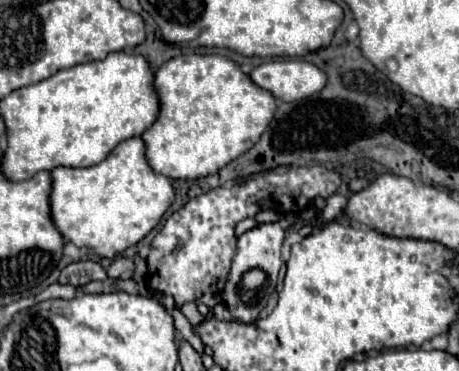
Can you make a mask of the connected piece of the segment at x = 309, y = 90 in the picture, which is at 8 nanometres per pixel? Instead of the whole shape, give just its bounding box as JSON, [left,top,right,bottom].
[249,60,325,102]

